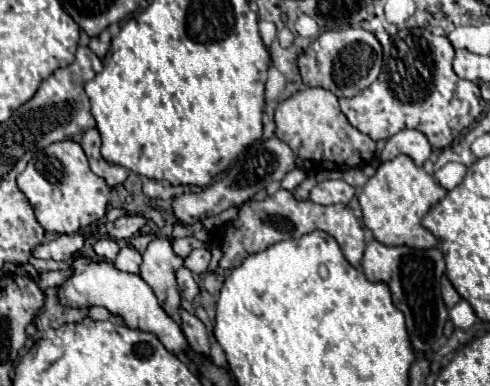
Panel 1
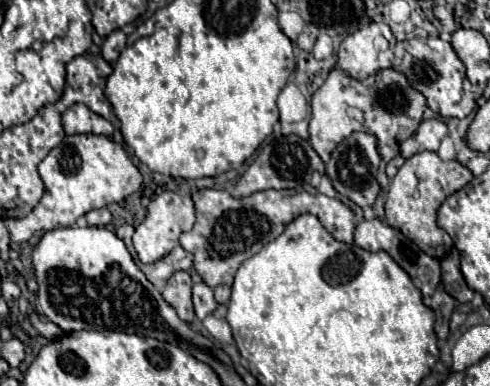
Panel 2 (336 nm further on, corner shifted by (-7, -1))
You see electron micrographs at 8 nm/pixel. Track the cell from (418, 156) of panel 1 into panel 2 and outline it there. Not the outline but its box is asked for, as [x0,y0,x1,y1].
[401,119,447,157]

